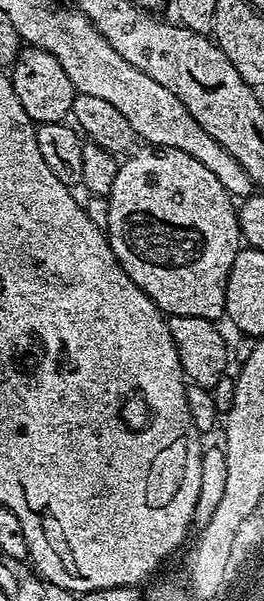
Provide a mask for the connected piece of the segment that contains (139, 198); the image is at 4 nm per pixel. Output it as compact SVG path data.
M146 145L141 149L145 150L134 149L124 159L126 162L118 165L107 196L109 211L105 230L117 262L162 314L174 318L199 316L220 319L225 312L227 276L231 272L231 264L235 264L235 256L243 249L234 199L225 191L223 184L215 180L215 175L195 160L195 156L187 156L187 152L166 146Z

